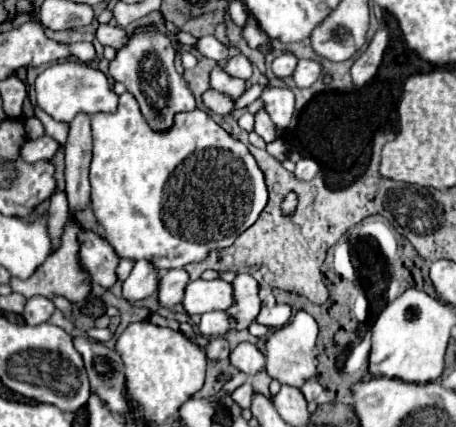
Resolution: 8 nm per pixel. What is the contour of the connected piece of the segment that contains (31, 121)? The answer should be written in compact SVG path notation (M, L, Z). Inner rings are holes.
M20 117L22 119L22 125L24 125L24 133L26 137L30 139L38 139L44 135L44 125L38 117Z

